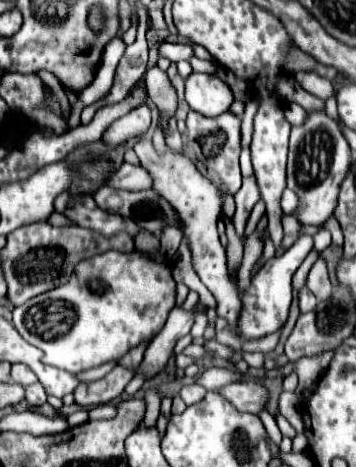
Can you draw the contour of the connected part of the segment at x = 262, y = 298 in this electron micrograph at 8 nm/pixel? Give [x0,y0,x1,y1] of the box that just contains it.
[240,235,314,340]

